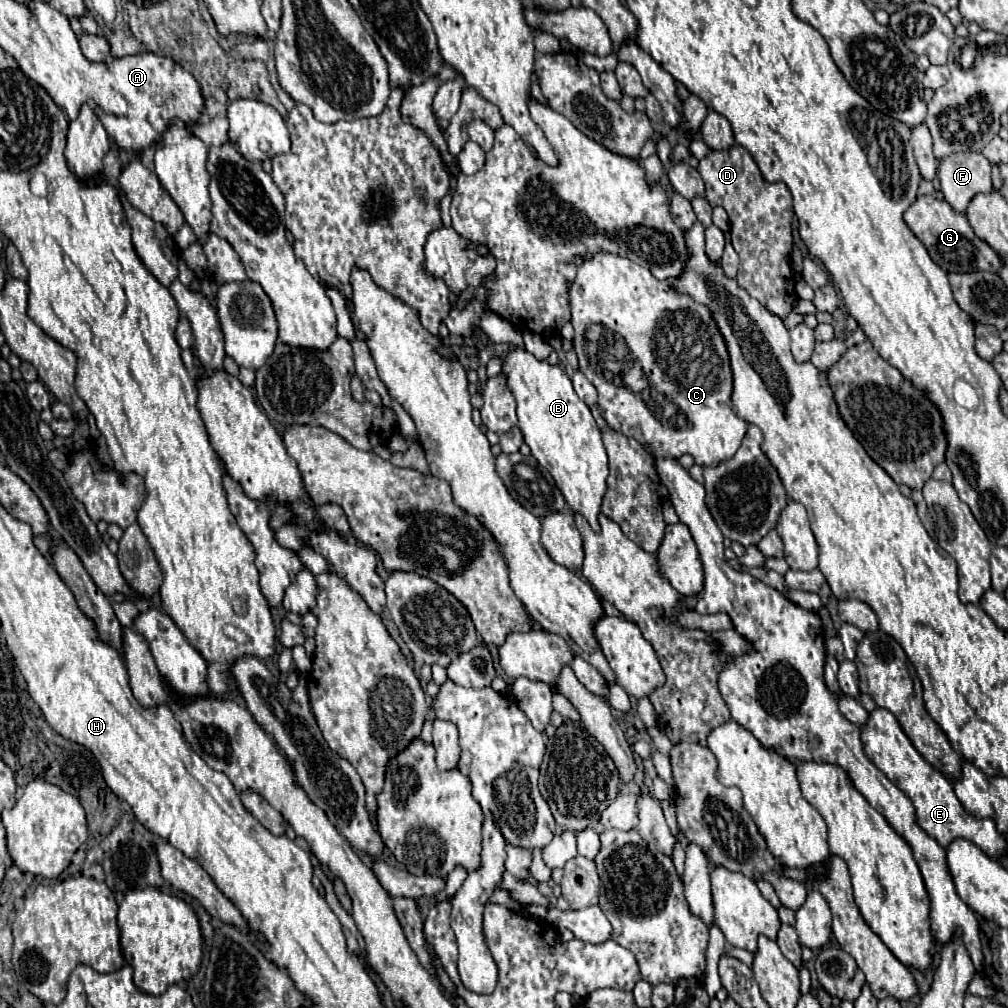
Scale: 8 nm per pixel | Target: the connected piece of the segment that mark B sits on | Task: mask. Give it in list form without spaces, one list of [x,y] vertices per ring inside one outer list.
[[[523,348],[511,350],[503,362],[507,384],[517,400],[519,430],[535,460],[549,470],[557,488],[565,496],[569,508],[589,522],[593,532],[599,532],[601,500],[607,492],[609,464],[601,432],[587,404],[575,394],[565,370],[537,360]]]

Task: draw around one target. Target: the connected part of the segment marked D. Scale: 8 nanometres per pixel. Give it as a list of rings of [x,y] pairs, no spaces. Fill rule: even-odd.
[[[733,144],[727,150],[721,152],[709,152],[703,160],[699,160],[697,172],[701,174],[705,182],[705,198],[711,206],[725,208],[729,222],[731,222],[731,244],[735,252],[739,254],[739,272],[737,272],[737,284],[749,292],[751,298],[759,300],[769,312],[783,318],[791,312],[793,304],[797,302],[795,284],[793,284],[793,272],[789,266],[789,254],[793,250],[793,234],[791,234],[791,222],[793,222],[793,206],[791,206],[791,192],[785,184],[769,184],[763,180],[753,156],[739,144]]]

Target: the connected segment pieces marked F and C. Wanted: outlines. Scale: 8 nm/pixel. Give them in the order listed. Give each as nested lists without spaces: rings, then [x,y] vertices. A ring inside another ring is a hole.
[[[955,152],[939,160],[937,178],[945,200],[965,212],[969,200],[979,192],[991,192],[991,164],[981,152]]]
[[[605,250],[577,264],[577,276],[569,284],[569,304],[579,370],[597,388],[603,416],[613,430],[635,438],[657,456],[679,458],[691,454],[699,466],[713,468],[735,456],[747,432],[747,422],[733,412],[733,372],[727,344],[713,312],[705,304],[695,302],[669,282],[659,282],[647,268],[641,268],[629,258]],[[633,368],[641,370],[647,390],[633,390],[629,386],[633,382],[633,378],[629,378]]]

